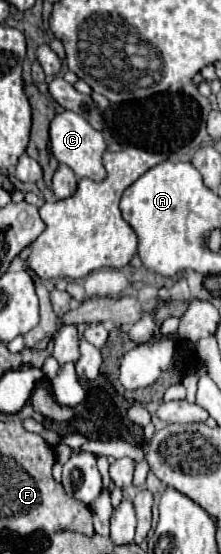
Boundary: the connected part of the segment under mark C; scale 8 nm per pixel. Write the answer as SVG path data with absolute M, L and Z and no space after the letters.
M70 110L56 114L56 118L50 122L50 144L56 160L70 166L76 178L90 178L94 182L102 182L106 178L106 170L102 166L102 154L106 152L104 136L94 130L80 114L74 114Z

